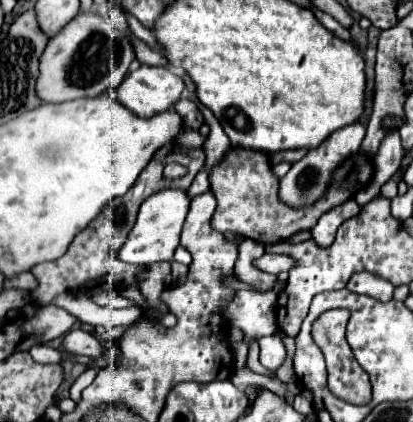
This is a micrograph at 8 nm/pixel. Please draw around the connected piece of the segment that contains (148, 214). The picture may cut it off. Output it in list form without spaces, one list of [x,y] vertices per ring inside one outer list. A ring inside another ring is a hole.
[[[163,189],[157,195],[151,195],[149,199],[143,201],[137,221],[133,229],[127,235],[125,245],[117,251],[117,259],[131,263],[131,265],[151,265],[157,261],[167,261],[171,264],[172,279],[174,283],[183,284],[187,277],[188,266],[172,260],[173,251],[179,245],[179,233],[185,221],[185,215],[189,211],[189,197],[187,193],[179,189]]]

